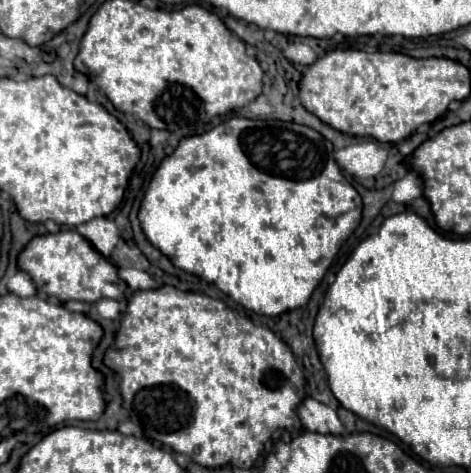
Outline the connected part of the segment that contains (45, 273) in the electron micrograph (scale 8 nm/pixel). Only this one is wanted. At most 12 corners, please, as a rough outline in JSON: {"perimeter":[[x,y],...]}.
{"perimeter":[[74,229],[34,237],[18,265],[40,293],[120,301],[118,267]]}

